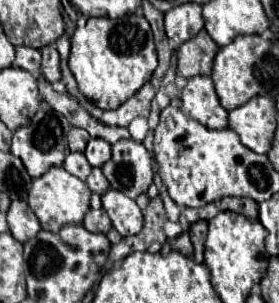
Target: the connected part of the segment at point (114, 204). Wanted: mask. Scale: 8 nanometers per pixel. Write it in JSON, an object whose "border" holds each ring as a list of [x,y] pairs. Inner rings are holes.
{"border":[[[108,189],[102,195],[102,207],[108,213],[108,217],[112,219],[114,229],[126,237],[126,235],[136,235],[142,229],[142,211],[136,205],[136,201],[132,201],[130,197],[126,197],[124,193],[116,191],[116,189]]]}

